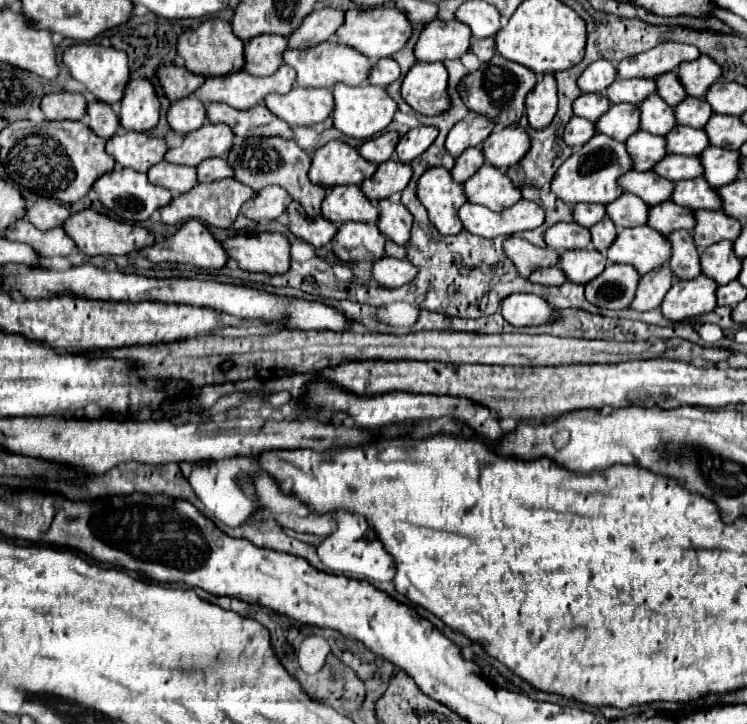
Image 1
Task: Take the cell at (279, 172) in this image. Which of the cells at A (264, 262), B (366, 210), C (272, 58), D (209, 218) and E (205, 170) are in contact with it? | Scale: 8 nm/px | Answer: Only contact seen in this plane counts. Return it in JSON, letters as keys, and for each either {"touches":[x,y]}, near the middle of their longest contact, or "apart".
{"A":"apart","B":{"touches":[321,201]},"C":"apart","D":{"touches":[244,184]},"E":{"touches":[228,166]}}

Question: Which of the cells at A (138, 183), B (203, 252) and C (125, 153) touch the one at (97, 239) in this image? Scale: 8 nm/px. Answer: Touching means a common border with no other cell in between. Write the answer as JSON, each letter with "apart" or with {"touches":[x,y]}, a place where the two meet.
{"A":{"touches":[132,222]},"B":{"touches":[146,246]},"C":"apart"}

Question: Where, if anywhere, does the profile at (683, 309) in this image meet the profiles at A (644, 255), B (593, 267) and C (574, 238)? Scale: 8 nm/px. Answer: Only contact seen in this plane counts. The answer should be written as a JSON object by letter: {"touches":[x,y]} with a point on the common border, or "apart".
{"A":"apart","B":"apart","C":"apart"}

